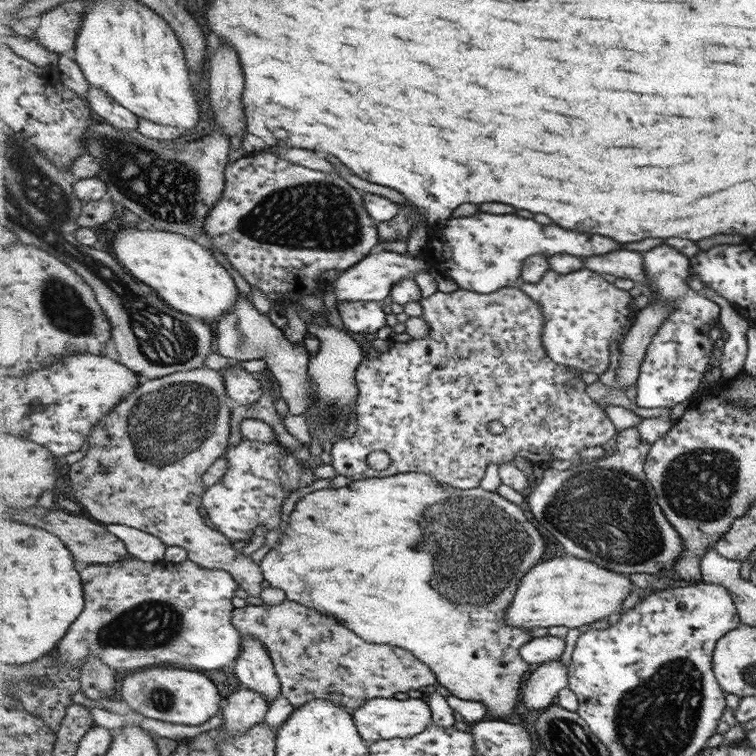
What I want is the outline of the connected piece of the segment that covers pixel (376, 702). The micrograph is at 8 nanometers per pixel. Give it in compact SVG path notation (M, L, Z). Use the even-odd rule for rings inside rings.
M374 698L355 709L353 718L358 726L359 733L367 741L388 740L389 738L412 738L425 732L432 724L430 705L422 698L399 700L392 698Z

